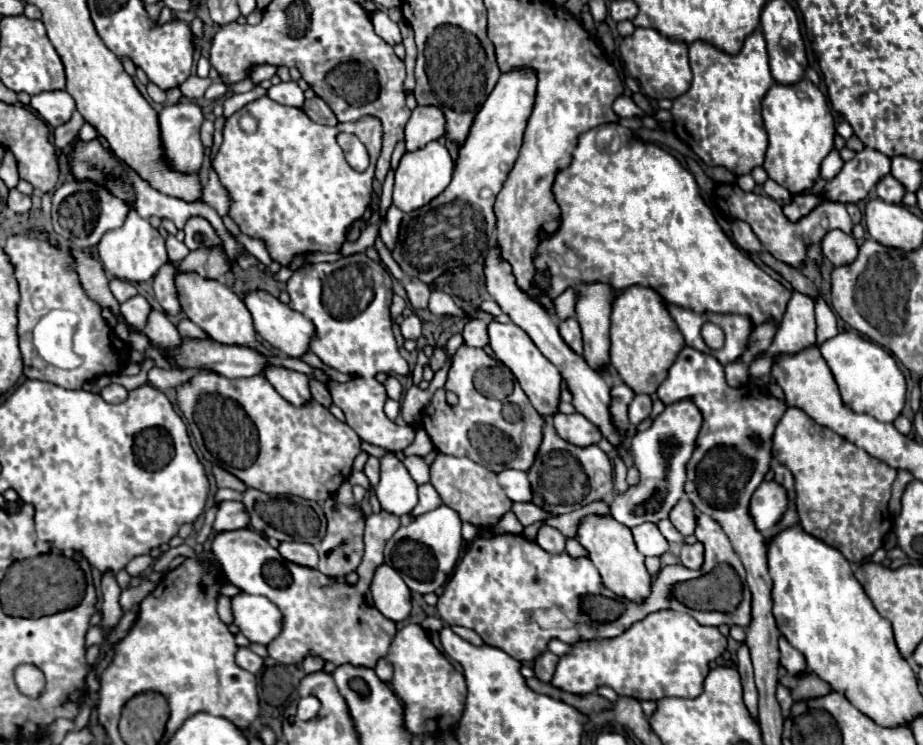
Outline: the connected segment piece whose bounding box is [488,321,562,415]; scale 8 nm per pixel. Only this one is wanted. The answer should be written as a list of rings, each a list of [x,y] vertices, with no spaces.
[[[498,321],[488,323],[488,337],[490,337],[490,347],[496,355],[498,361],[502,361],[518,379],[520,387],[528,395],[530,403],[540,415],[552,415],[558,411],[558,397],[560,397],[560,383],[562,377],[558,369],[538,351],[538,347],[532,343],[532,339],[516,325],[502,325]]]

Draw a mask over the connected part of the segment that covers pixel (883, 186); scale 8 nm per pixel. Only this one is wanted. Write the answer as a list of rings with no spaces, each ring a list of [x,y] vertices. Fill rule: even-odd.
[[[886,175],[886,177],[882,177],[882,179],[878,181],[876,193],[878,193],[878,197],[884,199],[884,201],[888,201],[888,203],[898,203],[898,205],[900,205],[906,189],[904,189],[904,185],[902,185],[900,181],[896,181],[892,175]]]

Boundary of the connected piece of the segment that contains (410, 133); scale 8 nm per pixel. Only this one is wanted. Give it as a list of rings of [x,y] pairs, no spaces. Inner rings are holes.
[[[416,107],[404,127],[406,151],[418,151],[444,135],[444,115],[438,107]]]

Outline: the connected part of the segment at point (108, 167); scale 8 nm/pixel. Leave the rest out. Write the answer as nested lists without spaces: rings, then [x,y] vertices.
[[[92,139],[88,143],[78,141],[76,151],[72,155],[70,172],[77,181],[90,179],[98,183],[104,179],[104,175],[116,173],[114,163],[118,163],[118,161],[114,157],[111,149],[110,151],[102,149],[98,139]]]

